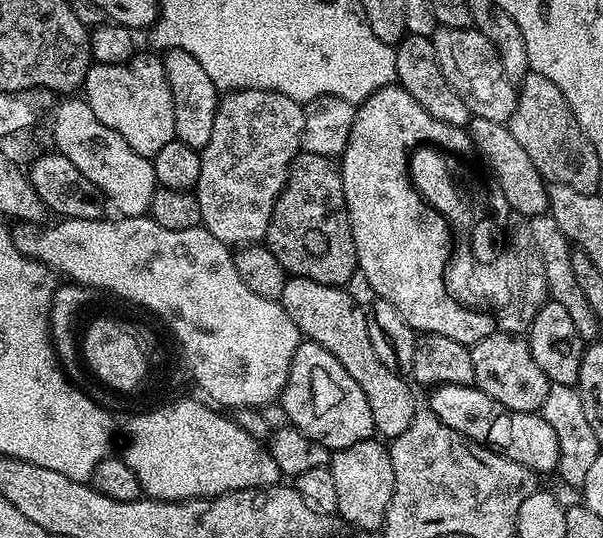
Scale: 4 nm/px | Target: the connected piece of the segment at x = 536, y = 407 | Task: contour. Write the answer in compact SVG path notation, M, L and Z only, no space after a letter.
M494 330L492 335L483 337L483 341L469 347L471 366L475 369L473 383L487 397L495 397L499 405L507 405L507 409L516 411L540 412L547 397L550 381L535 365L535 357L531 357L528 338L519 335L508 335L506 331Z

